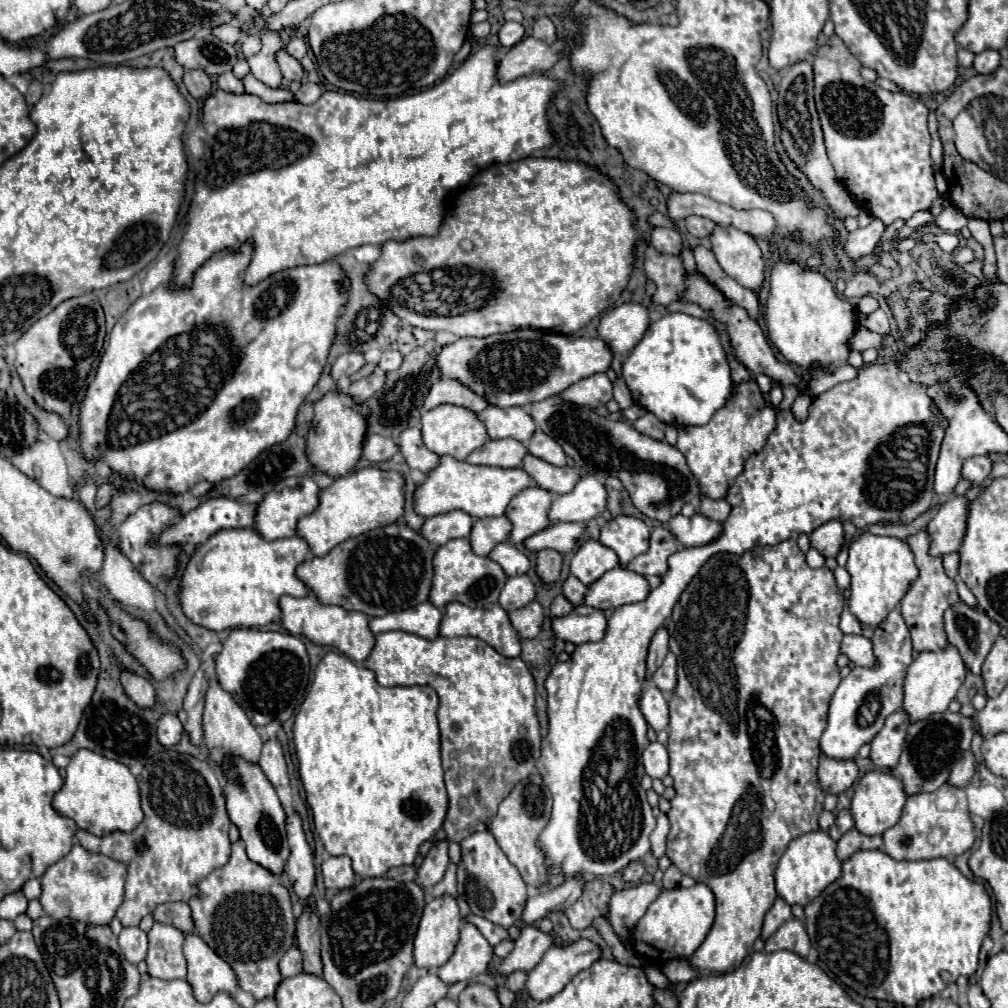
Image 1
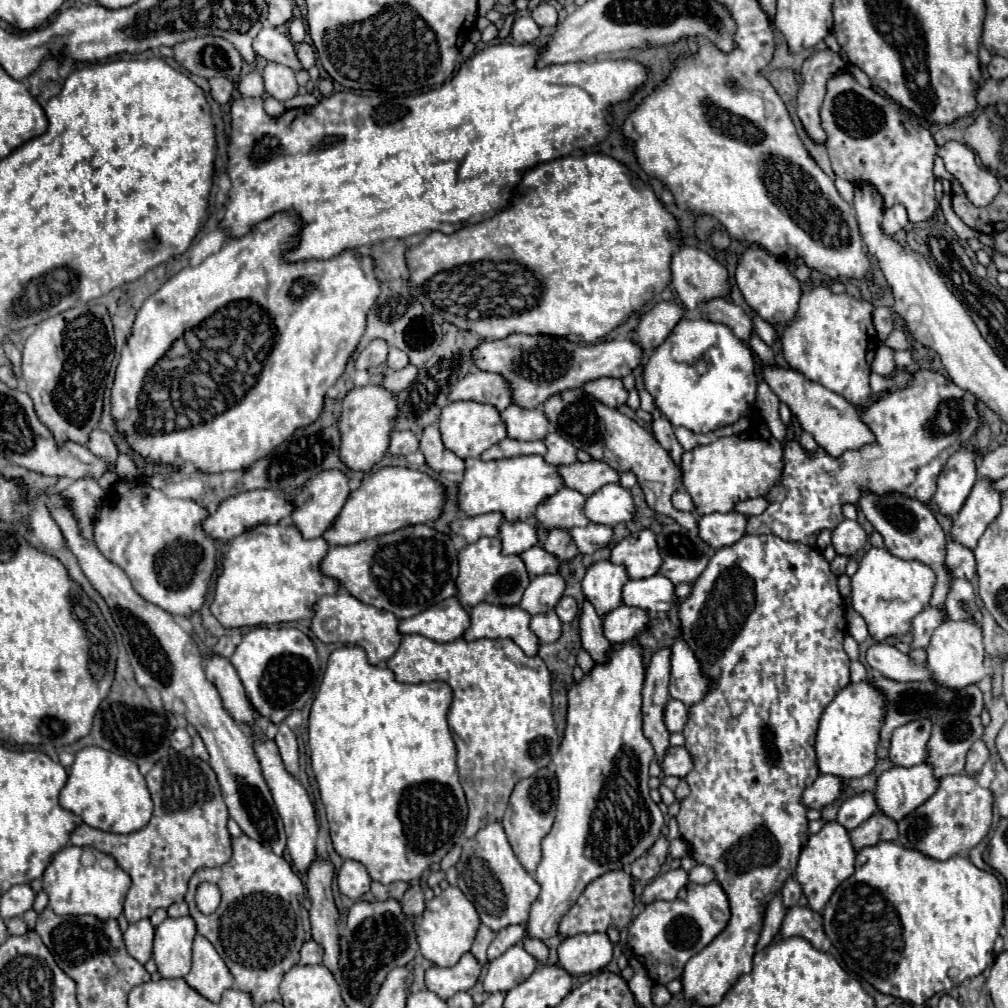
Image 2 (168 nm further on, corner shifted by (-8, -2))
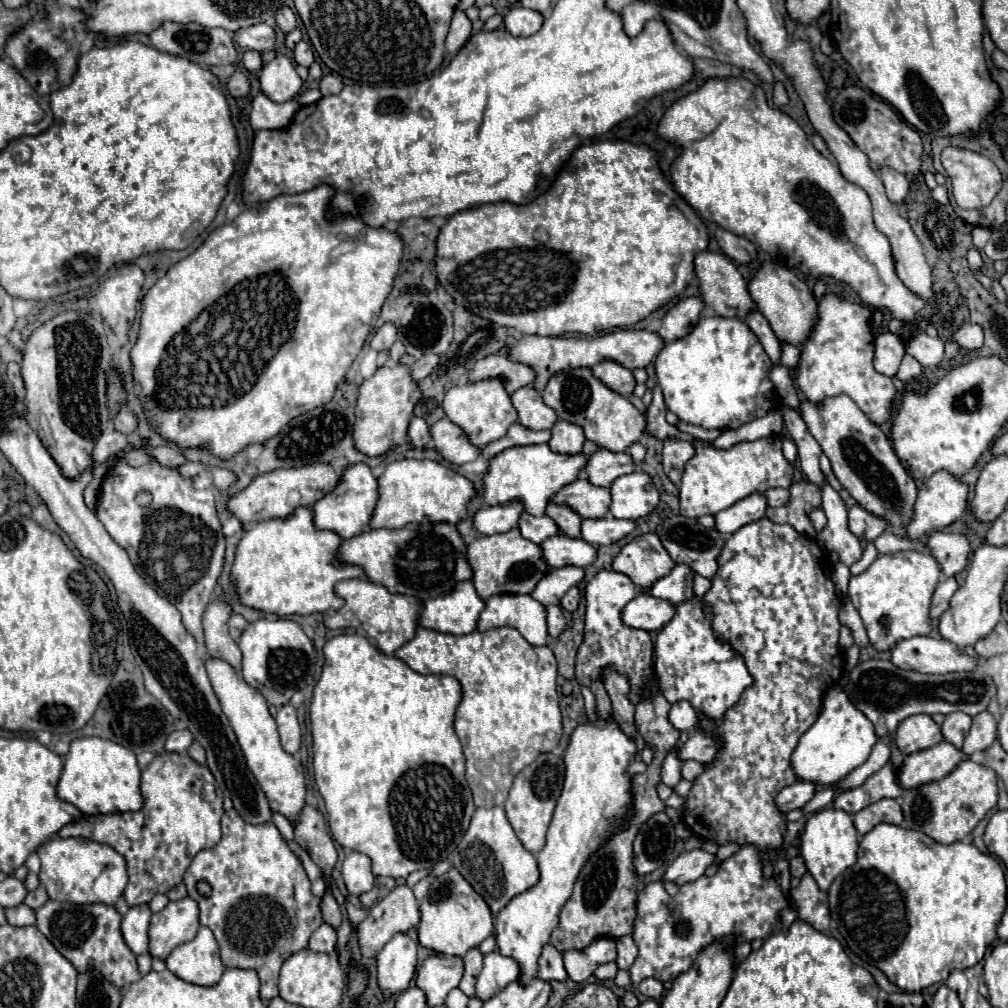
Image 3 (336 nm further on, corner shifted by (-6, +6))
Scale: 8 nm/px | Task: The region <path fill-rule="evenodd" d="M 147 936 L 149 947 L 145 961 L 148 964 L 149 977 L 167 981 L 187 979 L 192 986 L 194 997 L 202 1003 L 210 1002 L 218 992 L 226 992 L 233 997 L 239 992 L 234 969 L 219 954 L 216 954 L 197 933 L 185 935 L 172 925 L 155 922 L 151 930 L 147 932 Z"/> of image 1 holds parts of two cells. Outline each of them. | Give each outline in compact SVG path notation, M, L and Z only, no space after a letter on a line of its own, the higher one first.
M155 922L147 936L149 947L145 961L149 977L167 981L187 979L187 962L183 954L185 934L172 925Z
M197 933L185 935L183 954L187 962L187 981L198 1002L210 1002L218 992L233 997L239 992L234 969Z

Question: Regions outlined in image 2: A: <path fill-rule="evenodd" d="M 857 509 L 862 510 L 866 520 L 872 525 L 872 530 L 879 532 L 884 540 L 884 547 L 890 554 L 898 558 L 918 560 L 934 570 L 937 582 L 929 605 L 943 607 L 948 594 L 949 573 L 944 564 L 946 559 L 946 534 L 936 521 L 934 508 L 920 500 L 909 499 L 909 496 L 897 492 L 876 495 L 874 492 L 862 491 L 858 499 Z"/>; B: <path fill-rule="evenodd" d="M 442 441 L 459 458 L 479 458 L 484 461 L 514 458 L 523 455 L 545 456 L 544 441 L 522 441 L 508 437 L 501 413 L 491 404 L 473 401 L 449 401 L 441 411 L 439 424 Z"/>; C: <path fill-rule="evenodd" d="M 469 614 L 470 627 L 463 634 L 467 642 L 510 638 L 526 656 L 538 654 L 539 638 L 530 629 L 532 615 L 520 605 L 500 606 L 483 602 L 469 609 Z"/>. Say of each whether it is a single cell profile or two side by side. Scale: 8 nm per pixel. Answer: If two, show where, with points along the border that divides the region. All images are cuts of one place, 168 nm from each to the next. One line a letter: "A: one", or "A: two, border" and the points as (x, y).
A: one
B: two, border (507, 437), (491, 445), (481, 456)
C: one

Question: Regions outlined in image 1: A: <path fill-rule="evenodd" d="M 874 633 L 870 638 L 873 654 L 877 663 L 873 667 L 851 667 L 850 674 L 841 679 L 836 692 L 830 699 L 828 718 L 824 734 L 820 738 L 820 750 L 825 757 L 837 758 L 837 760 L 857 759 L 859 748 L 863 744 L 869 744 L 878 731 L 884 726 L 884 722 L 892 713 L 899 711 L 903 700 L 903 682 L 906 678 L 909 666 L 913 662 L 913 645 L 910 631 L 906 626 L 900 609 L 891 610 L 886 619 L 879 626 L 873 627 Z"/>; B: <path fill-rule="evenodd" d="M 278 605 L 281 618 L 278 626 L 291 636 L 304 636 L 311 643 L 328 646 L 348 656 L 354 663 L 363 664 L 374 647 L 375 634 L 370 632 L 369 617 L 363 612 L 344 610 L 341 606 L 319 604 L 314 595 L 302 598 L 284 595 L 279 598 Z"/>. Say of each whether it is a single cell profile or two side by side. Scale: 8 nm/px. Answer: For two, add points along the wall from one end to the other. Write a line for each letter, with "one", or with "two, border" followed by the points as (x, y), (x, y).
A: one
B: one

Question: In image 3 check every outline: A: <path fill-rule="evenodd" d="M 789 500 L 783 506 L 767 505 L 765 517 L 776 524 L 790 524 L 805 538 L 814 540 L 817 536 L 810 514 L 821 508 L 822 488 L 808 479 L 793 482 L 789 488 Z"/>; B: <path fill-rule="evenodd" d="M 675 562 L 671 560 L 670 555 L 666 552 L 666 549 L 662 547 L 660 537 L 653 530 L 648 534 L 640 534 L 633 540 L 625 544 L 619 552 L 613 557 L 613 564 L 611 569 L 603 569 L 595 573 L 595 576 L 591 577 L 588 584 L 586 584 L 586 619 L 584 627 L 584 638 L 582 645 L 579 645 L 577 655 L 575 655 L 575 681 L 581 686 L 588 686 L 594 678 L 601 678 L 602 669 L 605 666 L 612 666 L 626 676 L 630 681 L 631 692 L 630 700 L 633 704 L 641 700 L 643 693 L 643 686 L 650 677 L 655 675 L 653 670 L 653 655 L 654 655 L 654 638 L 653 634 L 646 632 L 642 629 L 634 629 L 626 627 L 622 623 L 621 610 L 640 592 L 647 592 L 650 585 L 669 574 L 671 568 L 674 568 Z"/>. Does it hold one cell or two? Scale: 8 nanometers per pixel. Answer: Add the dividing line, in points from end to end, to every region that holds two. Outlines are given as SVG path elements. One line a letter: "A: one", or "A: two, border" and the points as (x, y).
A: one
B: two, border (611, 569), (624, 572), (640, 591)

